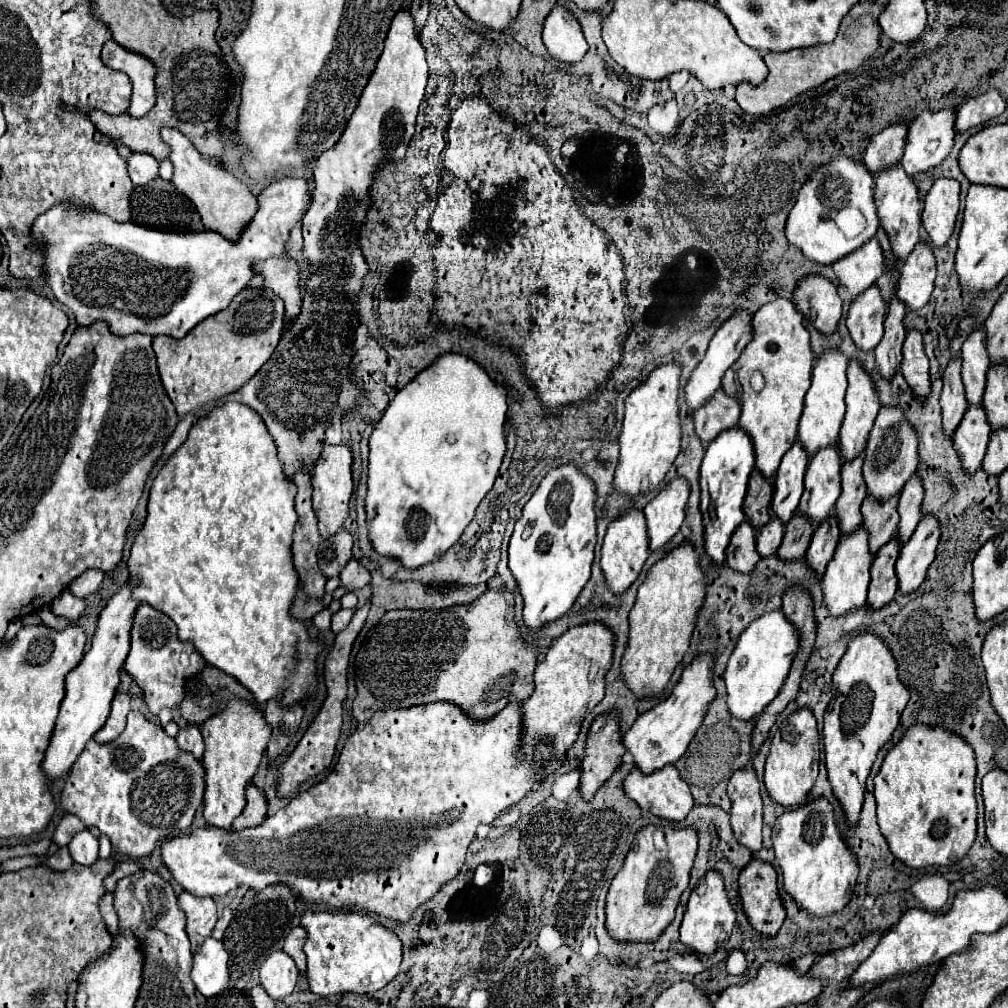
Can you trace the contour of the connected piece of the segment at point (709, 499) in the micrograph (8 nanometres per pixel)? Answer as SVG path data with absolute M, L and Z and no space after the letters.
M728 428L718 434L714 442L708 444L706 456L702 460L700 468L700 488L702 488L702 500L700 510L704 514L704 526L706 526L706 552L716 564L724 562L724 550L730 542L732 532L740 522L746 518L742 512L742 502L748 488L748 478L754 468L754 444L752 438L740 428Z

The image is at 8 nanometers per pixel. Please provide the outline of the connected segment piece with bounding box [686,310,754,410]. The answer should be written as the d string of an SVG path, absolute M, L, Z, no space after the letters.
M736 310L736 312L720 326L720 330L716 330L714 338L710 340L710 346L708 346L708 350L706 350L704 360L694 368L694 372L692 372L692 376L690 376L690 382L688 382L688 386L686 386L686 400L688 400L688 404L690 404L692 410L700 408L700 406L720 388L720 380L722 380L722 376L724 376L724 370L728 370L728 366L734 364L734 360L742 354L742 350L744 350L746 344L750 342L752 334L754 334L754 332L752 332L752 316L754 316L754 312L750 312L750 310Z

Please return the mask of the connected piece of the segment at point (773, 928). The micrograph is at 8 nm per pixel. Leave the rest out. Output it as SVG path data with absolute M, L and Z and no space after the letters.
M754 858L740 872L740 896L748 922L766 936L776 936L786 918L778 892L778 876L770 862Z

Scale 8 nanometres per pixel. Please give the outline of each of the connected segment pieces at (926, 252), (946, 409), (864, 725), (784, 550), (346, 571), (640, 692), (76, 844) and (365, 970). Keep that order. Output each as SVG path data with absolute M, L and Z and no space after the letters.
M918 242L900 270L896 296L910 310L918 310L930 300L934 280L936 280L936 258L932 246L928 242Z
M952 358L944 370L944 390L940 396L940 404L942 404L944 432L948 436L954 434L954 430L958 428L958 424L968 408L964 382L960 376L960 360L962 358Z
M862 632L854 636L832 676L832 702L824 714L824 750L828 780L842 806L850 828L854 828L866 792L866 778L876 760L878 750L890 740L898 726L900 714L910 698L906 686L898 678L898 664L890 654L886 640Z
M796 512L794 518L790 518L790 522L786 524L786 534L778 550L778 556L784 560L802 558L810 546L812 534L814 534L814 526L810 518L806 518L802 512Z
M352 558L340 572L340 578L342 578L342 586L348 590L348 592L356 592L360 590L362 586L366 586L370 582L370 570L364 568L356 558Z
M688 542L666 552L646 574L630 612L630 638L622 658L622 676L636 698L660 694L690 646L696 618L706 598L700 556Z
M88 830L78 832L68 844L72 860L82 866L92 866L98 860L98 838L94 838Z
M304 908L300 926L306 930L304 952L308 956L308 986L326 998L342 992L372 994L384 988L400 972L402 942L372 914L354 910L312 910Z

